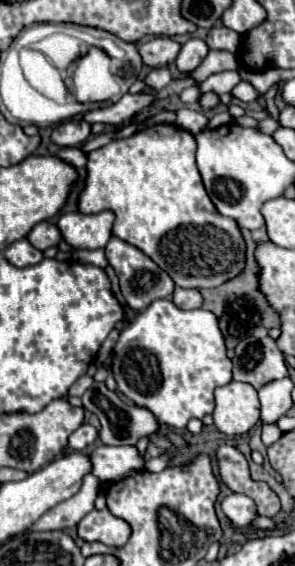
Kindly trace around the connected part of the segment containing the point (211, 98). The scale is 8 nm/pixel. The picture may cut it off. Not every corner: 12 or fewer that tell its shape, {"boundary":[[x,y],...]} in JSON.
{"boundary":[[209,91],[199,97],[203,111],[211,111],[221,105],[219,95]]}

